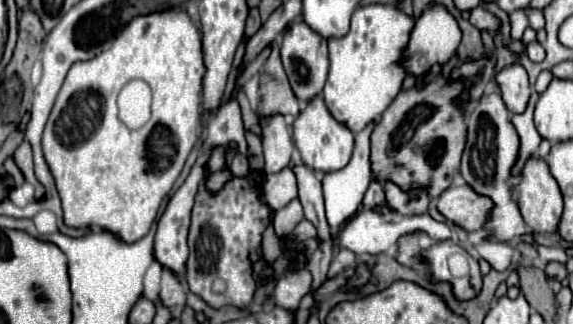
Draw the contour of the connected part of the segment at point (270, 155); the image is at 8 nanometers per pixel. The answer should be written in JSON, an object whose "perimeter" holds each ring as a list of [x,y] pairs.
{"perimeter":[[[283,114],[275,116],[261,116],[261,142],[263,142],[263,156],[265,156],[265,172],[279,172],[283,170],[293,152],[291,134],[285,124]]]}

